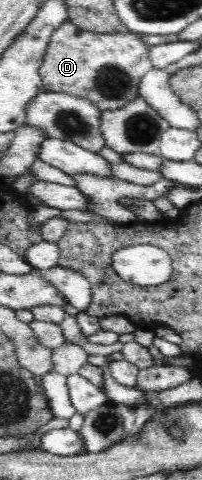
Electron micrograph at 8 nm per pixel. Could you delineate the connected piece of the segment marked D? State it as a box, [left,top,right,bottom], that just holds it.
[40,19,153,112]

